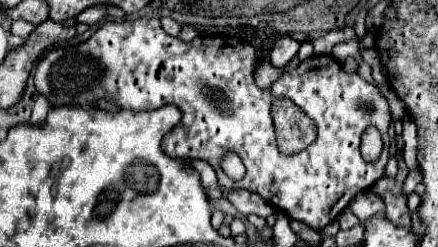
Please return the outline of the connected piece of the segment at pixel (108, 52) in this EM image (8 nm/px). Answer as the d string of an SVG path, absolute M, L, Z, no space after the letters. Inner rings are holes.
M138 18L132 22L104 22L88 42L70 48L56 48L50 50L38 64L34 84L40 94L44 94L50 104L66 106L66 104L80 104L84 108L92 108L96 100L108 98L116 102L120 108L128 108L134 112L140 110L156 110L166 104L174 104L182 112L182 122L168 132L174 138L162 140L162 152L170 158L182 160L206 160L218 174L218 182L222 188L244 188L264 198L264 202L276 206L284 214L304 224L310 224L314 230L322 230L328 226L336 216L348 208L350 200L366 188L370 188L376 180L384 176L384 168L388 162L388 124L390 112L388 102L380 96L374 84L368 84L358 74L348 74L342 70L342 64L330 56L310 56L298 64L296 70L284 72L270 88L270 94L260 90L254 82L254 70L258 62L270 60L270 44L252 44L238 36L196 36L192 42L182 42L176 36L170 36L162 30L158 18ZM274 98L288 98L292 100L302 112L306 112L318 126L318 138L312 146L304 148L298 154L286 156L278 150L274 124L270 106ZM362 104L376 104L374 112L366 112ZM368 126L376 126L384 140L384 150L376 162L364 162L360 156L360 136ZM228 152L236 152L244 166L246 176L240 182L234 182L224 174L220 168L220 158Z

